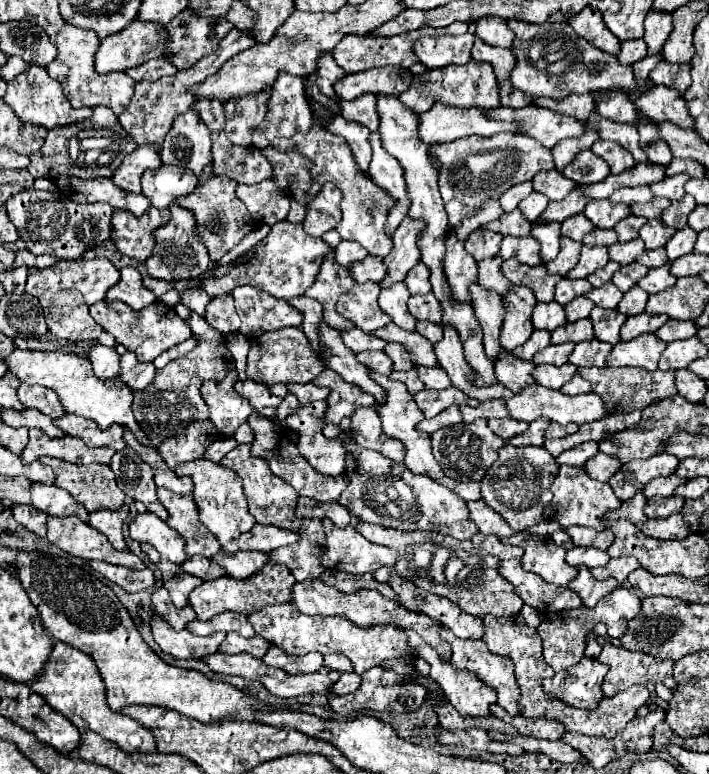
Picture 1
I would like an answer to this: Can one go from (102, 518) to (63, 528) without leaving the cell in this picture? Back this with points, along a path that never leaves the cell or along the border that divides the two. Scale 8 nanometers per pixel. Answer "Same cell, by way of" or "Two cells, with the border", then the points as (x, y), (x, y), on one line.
Two cells, with the border (88, 523), (92, 528), (97, 529), (99, 533), (105, 535), (115, 549), (125, 550), (128, 548)

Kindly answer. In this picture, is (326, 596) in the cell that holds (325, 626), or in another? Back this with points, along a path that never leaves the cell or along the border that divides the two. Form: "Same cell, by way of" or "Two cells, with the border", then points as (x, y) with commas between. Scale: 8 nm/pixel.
Two cells, with the border (292, 602), (305, 615), (343, 616), (354, 624), (362, 625), (364, 628), (389, 624), (402, 628), (405, 631)

